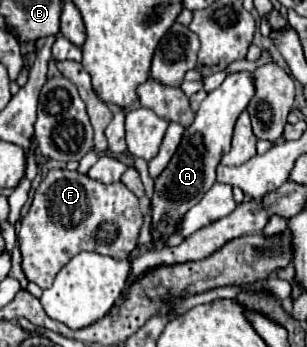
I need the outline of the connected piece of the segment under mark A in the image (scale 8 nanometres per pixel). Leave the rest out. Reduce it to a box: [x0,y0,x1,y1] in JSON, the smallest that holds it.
[150,72,254,246]

